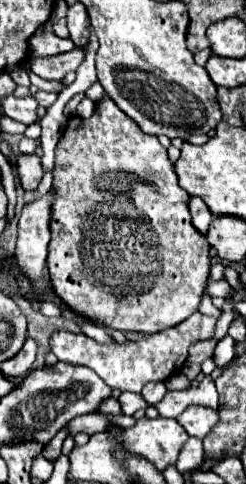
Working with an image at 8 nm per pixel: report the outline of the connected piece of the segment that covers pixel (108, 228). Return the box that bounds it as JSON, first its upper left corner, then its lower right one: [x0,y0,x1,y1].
[47,98,211,334]

